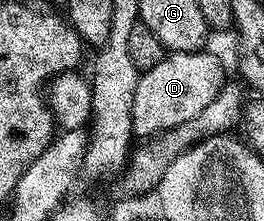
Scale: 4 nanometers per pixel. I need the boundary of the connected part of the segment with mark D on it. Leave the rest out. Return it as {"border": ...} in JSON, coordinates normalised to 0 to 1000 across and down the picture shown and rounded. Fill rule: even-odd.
{"border":[[[769,226],[731,235],[636,240],[610,290],[538,321],[504,416],[500,579],[515,611],[583,615],[621,588],[731,543],[746,507],[765,507],[837,416],[852,367],[845,299]]]}

